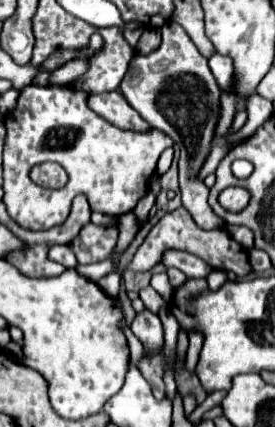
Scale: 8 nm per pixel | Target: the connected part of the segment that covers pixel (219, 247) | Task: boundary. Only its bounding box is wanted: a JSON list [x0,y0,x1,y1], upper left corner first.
[131,206,251,278]

